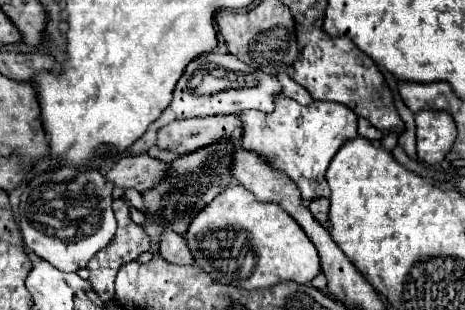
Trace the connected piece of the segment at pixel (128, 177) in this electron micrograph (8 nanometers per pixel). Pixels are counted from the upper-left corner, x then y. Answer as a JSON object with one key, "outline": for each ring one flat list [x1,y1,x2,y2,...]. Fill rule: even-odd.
{"outline":[[144,153,136,157,122,157,106,175,106,181,124,189,134,187,142,193,146,189,154,189,154,185,162,181,162,171,166,171,166,163]]}

